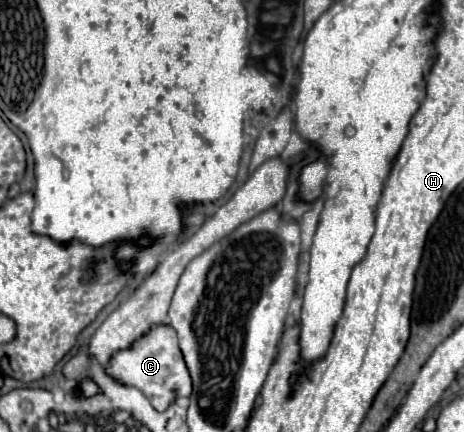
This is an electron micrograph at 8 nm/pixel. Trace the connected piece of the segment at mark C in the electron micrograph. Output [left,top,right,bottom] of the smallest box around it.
[106,325,192,411]

